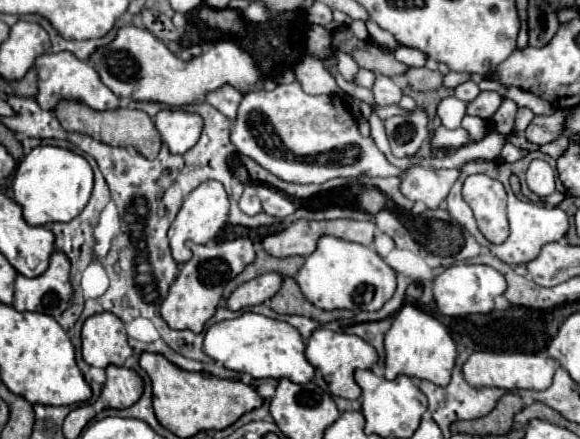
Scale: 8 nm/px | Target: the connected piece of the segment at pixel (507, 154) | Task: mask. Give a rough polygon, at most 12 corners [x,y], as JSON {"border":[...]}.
{"border":[[506,143],[502,147],[502,157],[508,163],[514,163],[522,157],[522,151]]}

